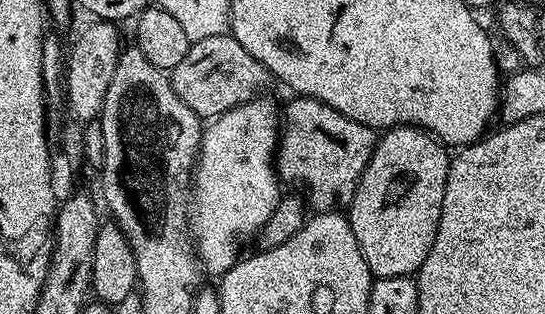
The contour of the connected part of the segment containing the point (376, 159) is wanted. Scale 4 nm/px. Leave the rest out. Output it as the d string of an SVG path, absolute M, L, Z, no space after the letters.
M400 125L378 136L375 152L345 211L375 279L414 276L429 257L451 161L448 148L422 127Z

